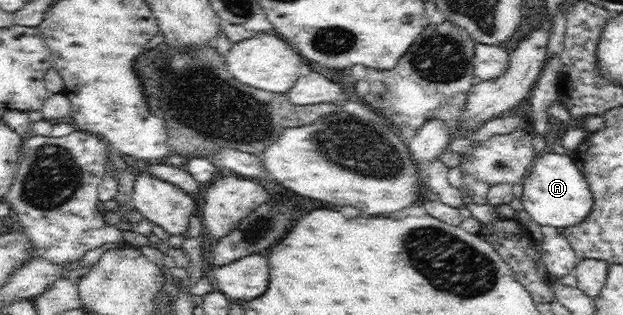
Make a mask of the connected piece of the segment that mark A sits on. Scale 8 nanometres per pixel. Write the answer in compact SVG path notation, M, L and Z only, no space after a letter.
M541 153L534 160L522 185L522 204L539 225L564 229L581 223L593 209L593 192L582 175L582 170L573 161L573 155Z

